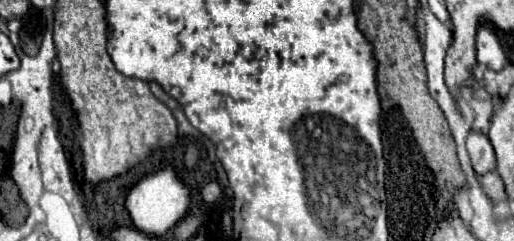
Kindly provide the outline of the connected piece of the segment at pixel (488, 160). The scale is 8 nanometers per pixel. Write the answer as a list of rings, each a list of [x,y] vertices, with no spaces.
[[[471,130],[467,136],[467,150],[471,156],[471,164],[479,176],[489,170],[495,170],[495,152],[487,134]]]

